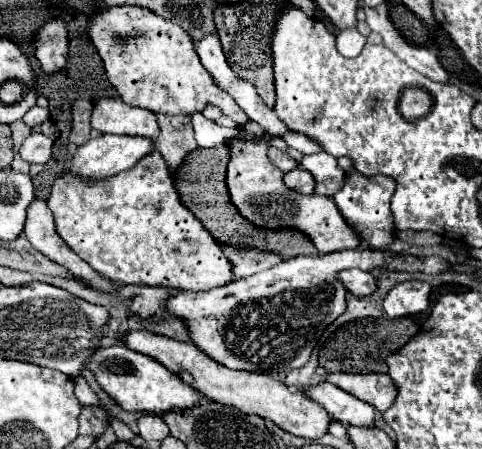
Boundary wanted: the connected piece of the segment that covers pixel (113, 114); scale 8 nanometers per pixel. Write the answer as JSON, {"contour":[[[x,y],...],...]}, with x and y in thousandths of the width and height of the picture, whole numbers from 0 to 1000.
{"contour":[[[207,220],[195,229],[191,287],[241,301],[290,301],[324,310],[332,287],[315,247],[270,238],[249,220]]]}

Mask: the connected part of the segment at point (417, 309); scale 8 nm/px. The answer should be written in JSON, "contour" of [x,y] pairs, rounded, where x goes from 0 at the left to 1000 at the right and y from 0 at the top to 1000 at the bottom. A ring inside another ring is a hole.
{"contour":[[[884,626],[822,630],[797,666],[797,693],[805,706],[842,706],[876,697],[888,688],[888,657],[892,639]]]}

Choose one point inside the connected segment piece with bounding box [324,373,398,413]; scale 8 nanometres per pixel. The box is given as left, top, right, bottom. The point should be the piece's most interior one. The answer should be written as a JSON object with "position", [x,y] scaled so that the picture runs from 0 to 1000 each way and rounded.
{"position":[784,869]}

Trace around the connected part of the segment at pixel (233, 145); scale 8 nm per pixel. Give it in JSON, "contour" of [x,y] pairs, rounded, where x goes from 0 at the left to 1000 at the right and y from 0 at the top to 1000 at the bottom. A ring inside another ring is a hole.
{"contour":[[[527,269],[506,274],[498,283],[515,301],[527,301],[527,310],[473,310],[469,323],[477,332],[477,359],[469,376],[469,412],[477,430],[481,457],[502,474],[510,492],[539,510],[622,510],[622,519],[639,519],[639,532],[656,546],[664,563],[689,563],[689,559],[710,559],[710,555],[739,555],[747,546],[747,532],[730,514],[730,506],[718,501],[710,479],[697,465],[697,452],[689,439],[672,434],[627,434],[614,430],[610,421],[598,421],[589,412],[589,385],[556,359],[556,332],[560,323],[552,318],[552,296],[539,278]]]}

